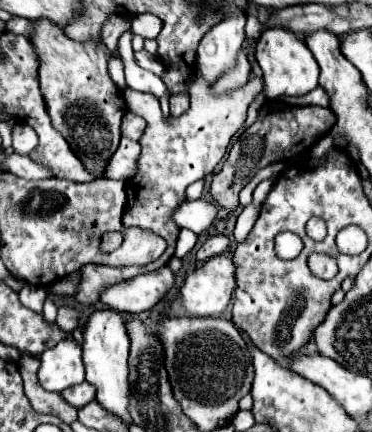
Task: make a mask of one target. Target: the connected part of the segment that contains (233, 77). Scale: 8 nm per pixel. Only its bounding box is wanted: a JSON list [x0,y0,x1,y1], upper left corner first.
[215,49,251,93]

